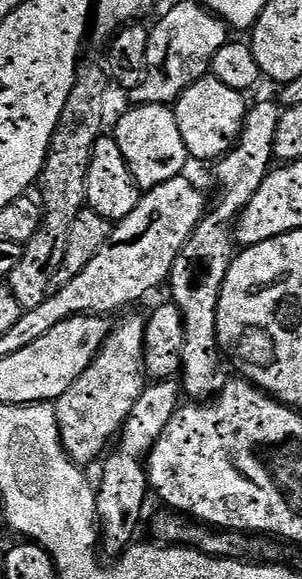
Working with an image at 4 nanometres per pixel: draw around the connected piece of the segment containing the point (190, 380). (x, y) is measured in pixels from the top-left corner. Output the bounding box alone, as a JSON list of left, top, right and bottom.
[169,99,281,402]

